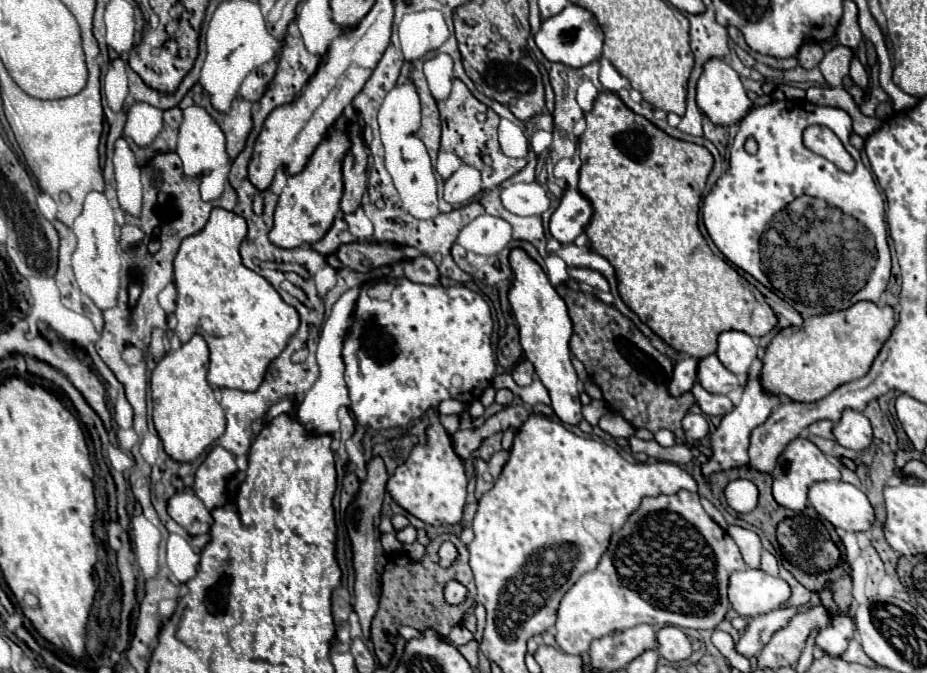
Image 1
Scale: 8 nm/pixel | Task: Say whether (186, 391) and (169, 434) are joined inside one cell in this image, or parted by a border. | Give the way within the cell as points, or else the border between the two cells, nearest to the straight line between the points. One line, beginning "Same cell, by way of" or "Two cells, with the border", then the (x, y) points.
Same cell, by way of (174, 415)

